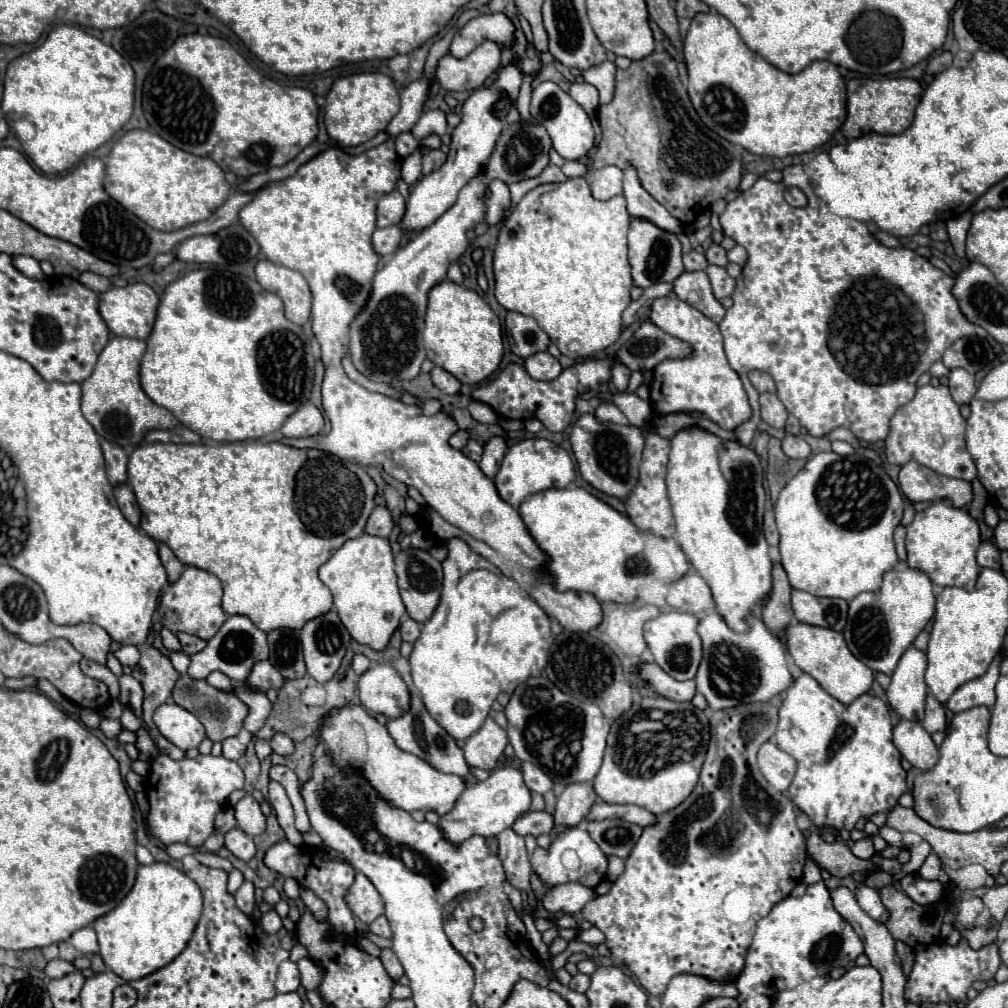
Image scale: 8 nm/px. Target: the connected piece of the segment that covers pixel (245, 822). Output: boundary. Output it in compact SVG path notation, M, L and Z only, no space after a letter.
M244 795L234 805L234 815L238 821L238 827L248 835L260 835L266 829L266 817L260 811L260 805L254 801L252 795Z

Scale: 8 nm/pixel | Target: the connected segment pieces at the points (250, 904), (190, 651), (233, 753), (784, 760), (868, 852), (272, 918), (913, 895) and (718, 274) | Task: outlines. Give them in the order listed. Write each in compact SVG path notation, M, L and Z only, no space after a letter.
M244 881L242 887L238 889L238 893L234 895L238 909L242 909L248 917L252 917L252 911L256 907L256 899L254 899L254 885L250 881Z
M180 633L178 635L178 641L182 645L182 651L186 655L194 655L194 653L200 653L204 647L206 647L206 641L200 639L200 637L194 637L190 633Z
M230 737L226 741L222 741L222 755L226 759L232 759L232 761L238 761L246 751L246 745L242 745L236 737Z
M766 741L758 751L758 767L766 781L774 785L776 791L786 791L794 779L796 773L796 761L782 749L778 749L776 743Z
M866 837L866 839L856 841L856 843L852 845L852 853L858 855L860 859L870 859L870 857L876 853L876 849L874 849L874 845L872 845L872 839Z
M270 909L268 913L264 913L260 923L262 923L262 929L264 929L266 933L272 933L272 935L282 929L282 919L278 917L278 913L276 913L274 909Z
M910 873L910 875L904 875L900 881L900 887L902 891L916 903L920 905L930 905L934 901L940 899L942 895L942 885L938 881L926 881L922 879L918 873Z
M710 265L706 269L708 277L710 277L710 283L712 283L712 291L714 291L714 297L716 299L722 299L722 297L730 297L734 287L736 287L736 281L726 273L724 267L718 267L718 265Z

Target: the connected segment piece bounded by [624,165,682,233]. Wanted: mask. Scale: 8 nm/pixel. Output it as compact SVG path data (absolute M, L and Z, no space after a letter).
M628 165L624 169L624 197L628 203L628 213L632 217L644 217L666 231L682 233L682 223L672 217L650 193L646 193L634 165Z

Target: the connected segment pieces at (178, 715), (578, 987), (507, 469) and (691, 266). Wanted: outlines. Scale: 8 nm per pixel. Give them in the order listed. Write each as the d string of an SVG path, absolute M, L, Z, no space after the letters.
M176 703L160 705L154 712L153 721L158 731L176 747L188 751L192 747L198 747L198 743L206 737L204 725L194 719L190 711L184 711Z
M578 973L578 975L572 977L572 981L570 981L568 987L574 989L574 991L578 991L578 993L584 993L590 987L590 977L584 975L584 973Z
M526 439L510 447L510 451L506 453L500 465L498 475L494 477L494 483L496 483L498 495L512 507L518 507L528 495L534 495L538 491L552 489L552 487L568 487L574 481L574 477L576 477L574 463L560 445L554 445L552 441L546 441L546 439Z
M690 251L684 255L684 269L686 271L700 271L700 269L706 269L708 267L708 261L704 257L704 253L696 253L696 251Z

